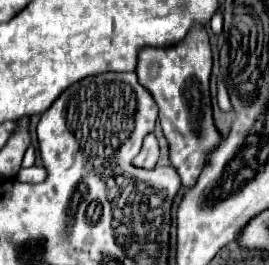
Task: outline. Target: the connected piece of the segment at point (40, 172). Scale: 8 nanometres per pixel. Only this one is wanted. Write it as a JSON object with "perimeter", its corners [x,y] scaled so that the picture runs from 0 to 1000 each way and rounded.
{"perimeter":[[[112,626],[112,634],[82,634],[59,657],[59,679],[74,687],[156,687],[171,672],[171,642],[149,626]]]}

